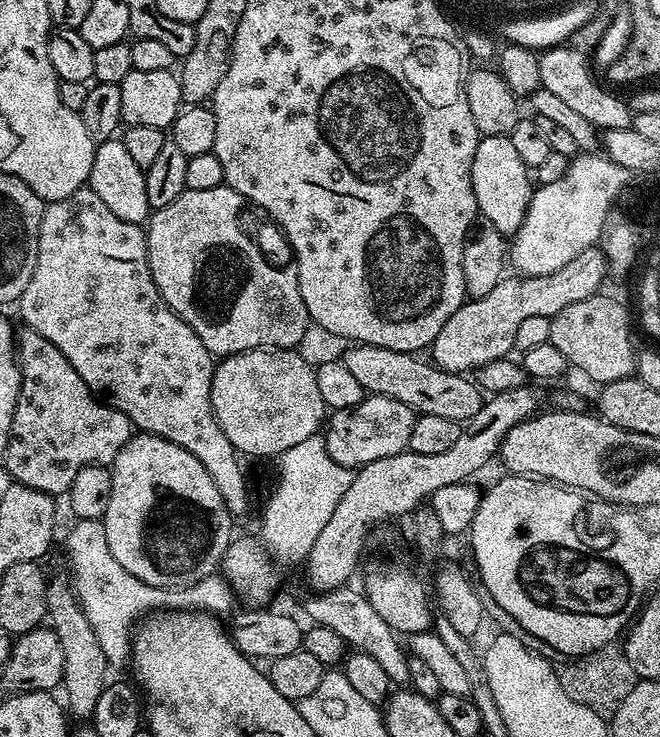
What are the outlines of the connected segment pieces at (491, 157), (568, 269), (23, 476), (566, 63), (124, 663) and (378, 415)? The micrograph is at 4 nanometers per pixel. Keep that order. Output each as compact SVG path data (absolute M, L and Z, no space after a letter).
M481 136L478 150L474 150L472 181L476 195L476 207L483 219L494 222L506 238L516 235L522 226L528 203L532 201L534 180L530 169L514 150L514 142L508 136Z
M599 247L586 249L578 258L566 262L562 270L545 276L509 275L500 280L486 298L469 299L438 330L438 338L430 345L431 363L447 372L475 373L482 366L503 360L516 348L518 326L531 316L556 316L570 302L582 302L597 295L606 279L606 263Z
M24 326L18 332L20 393L14 410L12 433L2 460L11 479L56 498L67 493L74 474L82 466L111 465L112 459L130 442L134 425L126 414L99 400L78 378L78 370L66 362L66 354L42 334Z
M572 47L546 48L539 53L538 70L542 73L541 88L552 91L561 102L569 104L580 117L586 118L586 122L593 124L597 130L609 132L629 127L634 115L629 101L625 97L623 100L622 97L607 92L587 68L587 64L588 66L590 64L589 57L587 55L584 57L578 49Z
M76 520L73 525L68 532L68 564L72 567L73 576L71 579L82 610L97 635L98 644L105 652L109 677L116 680L124 670L126 672L131 667L134 628L130 624L135 620L135 614L148 614L157 609L158 590L123 569L114 554L110 554L103 521Z
M365 395L360 404L349 409L338 409L327 417L322 435L330 458L342 466L358 469L363 464L378 462L378 458L390 458L405 451L410 442L410 430L414 430L417 413L408 404L385 396Z

